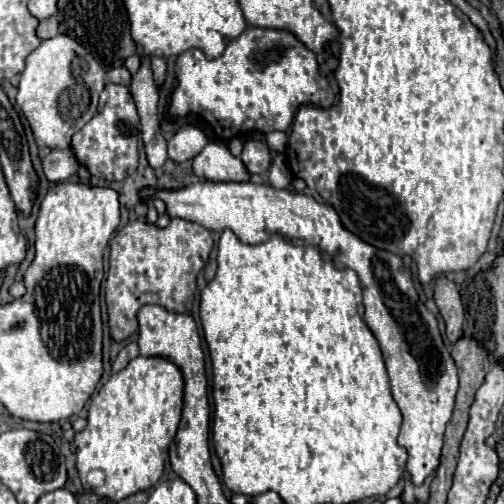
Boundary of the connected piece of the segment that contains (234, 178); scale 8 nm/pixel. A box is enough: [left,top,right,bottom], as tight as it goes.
[193,142,249,182]

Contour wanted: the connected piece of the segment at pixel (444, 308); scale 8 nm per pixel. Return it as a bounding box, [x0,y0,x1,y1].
[435,276,463,342]

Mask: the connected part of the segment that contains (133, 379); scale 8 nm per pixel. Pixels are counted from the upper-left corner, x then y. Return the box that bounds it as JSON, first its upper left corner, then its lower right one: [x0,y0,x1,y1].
[75,356,183,502]

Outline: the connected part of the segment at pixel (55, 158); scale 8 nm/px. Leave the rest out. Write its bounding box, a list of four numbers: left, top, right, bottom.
[41,148,79,182]

